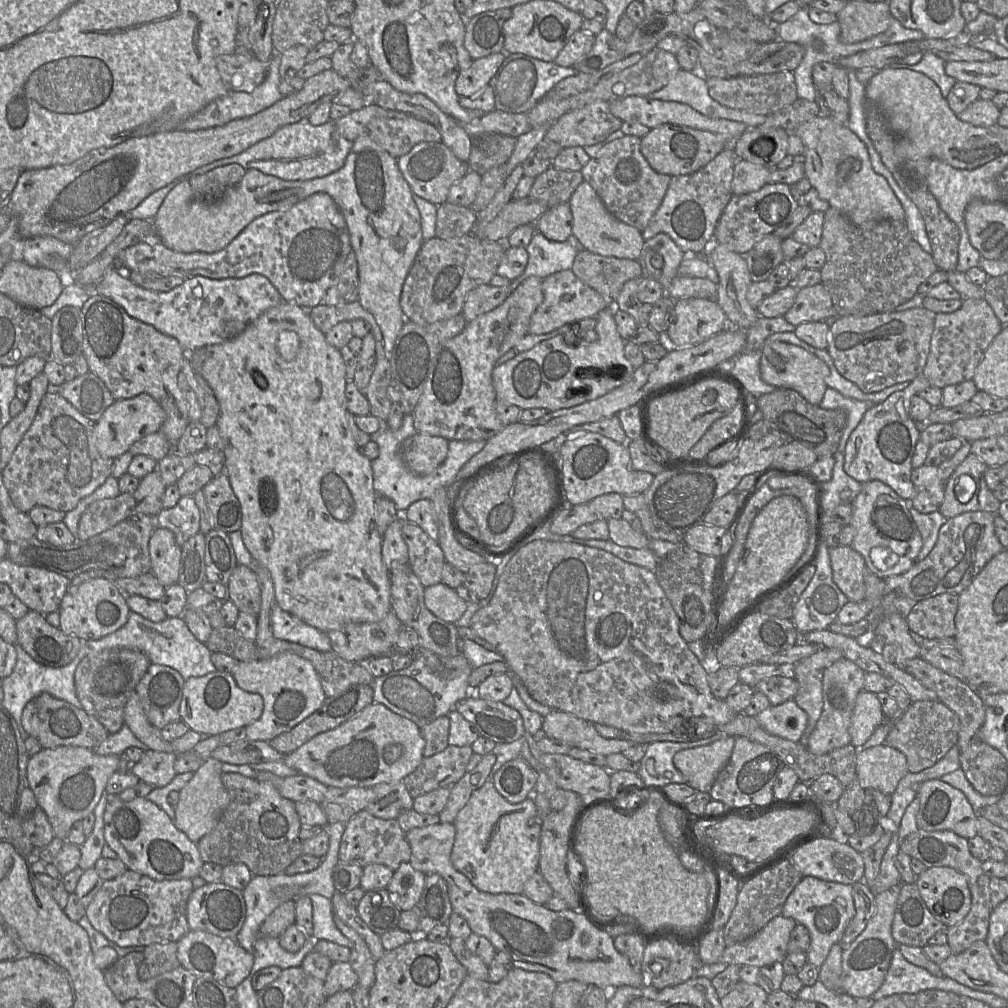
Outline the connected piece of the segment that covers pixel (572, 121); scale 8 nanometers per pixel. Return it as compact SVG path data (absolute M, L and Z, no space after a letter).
M596 101L562 115L550 126L545 140L556 142L562 148L591 146L619 130L622 123L622 120L611 113L610 102Z

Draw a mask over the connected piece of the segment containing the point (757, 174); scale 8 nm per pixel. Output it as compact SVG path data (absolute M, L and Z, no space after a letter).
M738 159L734 165L732 196L755 192L767 184L769 168Z

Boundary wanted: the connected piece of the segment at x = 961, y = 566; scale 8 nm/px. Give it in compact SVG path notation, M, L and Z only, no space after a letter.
M968 511L947 519L939 529L934 548L925 559L917 561L903 574L883 578L886 593L899 593L917 602L944 593L959 595L985 565L1005 549L995 534L995 515Z

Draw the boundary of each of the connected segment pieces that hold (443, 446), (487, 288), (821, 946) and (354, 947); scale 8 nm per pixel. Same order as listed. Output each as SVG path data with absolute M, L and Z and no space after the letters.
M415 433L405 441L402 457L408 469L419 476L426 476L437 469L448 454L448 440L425 433Z
M520 276L506 287L487 284L471 290L462 309L462 315L467 323L500 306L521 283Z
M804 876L788 896L782 915L793 918L797 924L804 925L810 934L810 947L806 952L807 962L820 968L825 962L831 947L839 940L848 924L855 915L853 887Z
M334 914L334 922L342 934L350 941L350 958L348 963L359 978L359 985L369 991L375 981L375 959L371 955L361 936L347 926Z

